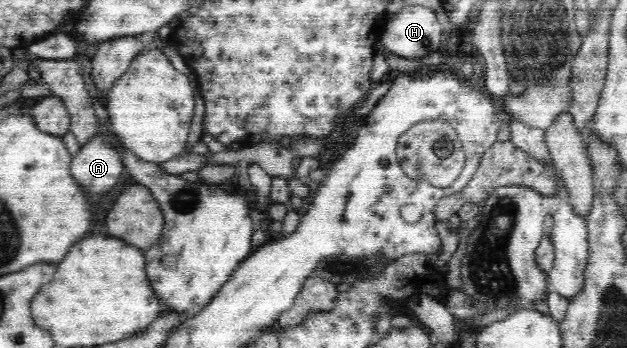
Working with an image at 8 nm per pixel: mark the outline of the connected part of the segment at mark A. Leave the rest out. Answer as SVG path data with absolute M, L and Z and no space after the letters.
M98 134L81 146L70 162L72 177L89 198L99 198L113 188L123 169L118 150Z

